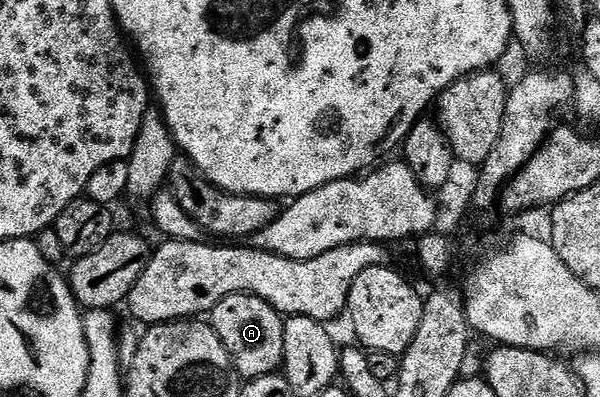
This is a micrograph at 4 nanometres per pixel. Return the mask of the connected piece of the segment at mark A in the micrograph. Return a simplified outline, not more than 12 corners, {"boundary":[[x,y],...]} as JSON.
{"boundary":[[231,295],[210,325],[241,380],[277,374],[285,316]]}

